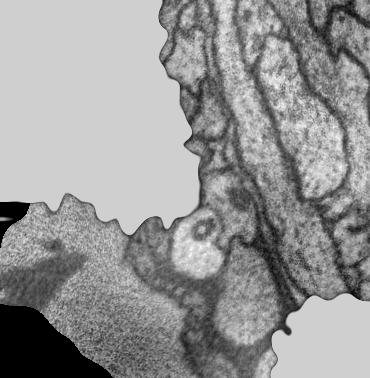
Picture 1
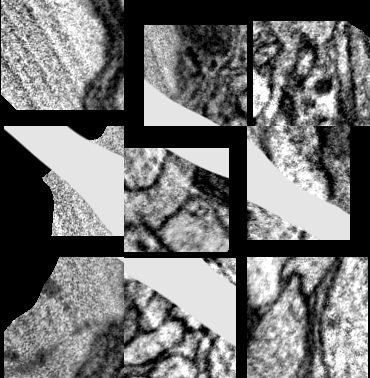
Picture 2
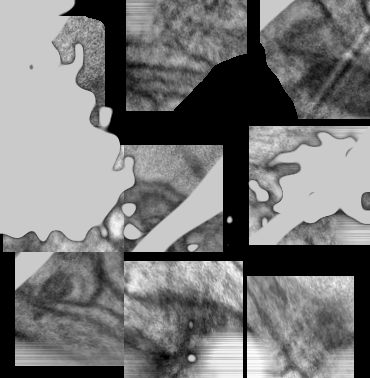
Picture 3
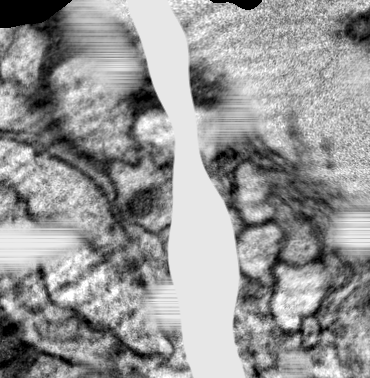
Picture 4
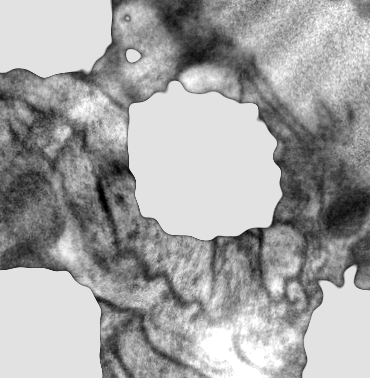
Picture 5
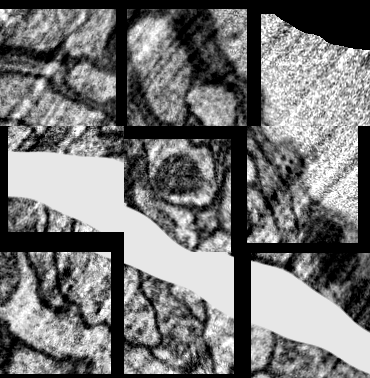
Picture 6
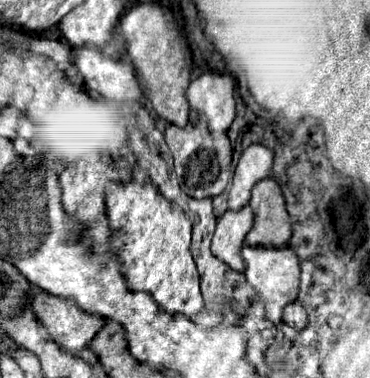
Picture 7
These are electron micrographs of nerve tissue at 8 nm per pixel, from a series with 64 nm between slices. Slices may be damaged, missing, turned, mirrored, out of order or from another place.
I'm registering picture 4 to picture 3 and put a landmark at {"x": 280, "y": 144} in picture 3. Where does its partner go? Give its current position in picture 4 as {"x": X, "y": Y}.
{"x": 23, "y": 175}

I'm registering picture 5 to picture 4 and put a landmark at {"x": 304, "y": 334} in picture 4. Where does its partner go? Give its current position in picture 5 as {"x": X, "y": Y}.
{"x": 290, "y": 300}

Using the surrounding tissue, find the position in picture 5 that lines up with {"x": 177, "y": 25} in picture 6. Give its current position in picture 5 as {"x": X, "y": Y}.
{"x": 165, "y": 3}

